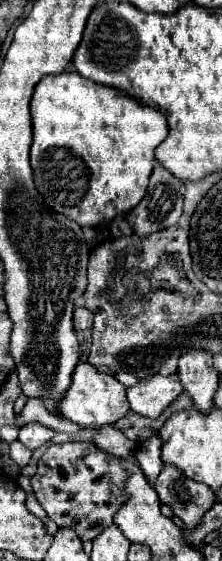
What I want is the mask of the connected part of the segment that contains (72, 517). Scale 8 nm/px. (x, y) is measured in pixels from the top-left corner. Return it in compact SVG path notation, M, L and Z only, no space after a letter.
M92 441L52 443L38 461L32 489L42 509L60 529L70 527L82 541L94 541L102 529L114 523L112 517L116 515L116 509L128 501L128 491L124 489L126 477L128 469L124 463L96 447Z

